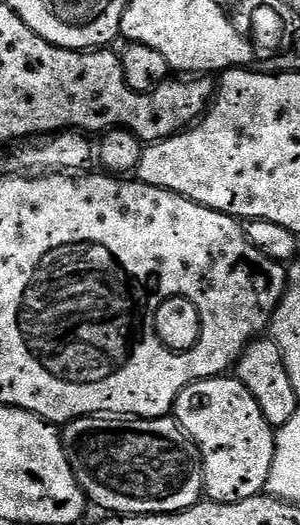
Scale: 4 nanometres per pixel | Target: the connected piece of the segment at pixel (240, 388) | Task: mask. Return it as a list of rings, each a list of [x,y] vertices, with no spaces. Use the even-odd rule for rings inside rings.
[[[236,376],[205,378],[202,382],[183,388],[177,398],[175,417],[189,439],[197,445],[201,471],[205,477],[203,494],[208,501],[238,502],[265,490],[267,476],[271,476],[271,464],[275,460],[275,428],[263,416],[255,396],[247,392],[245,385]]]

